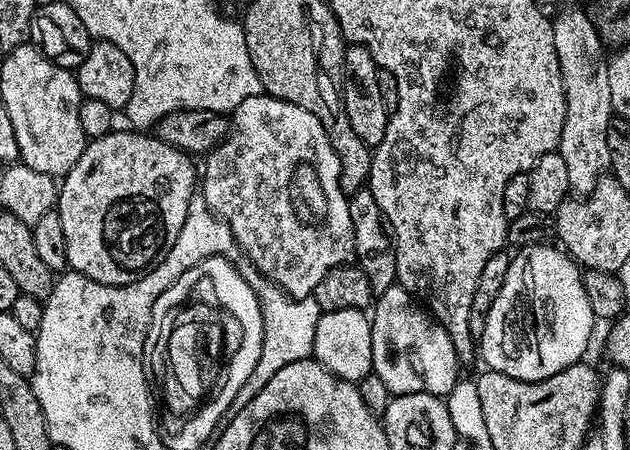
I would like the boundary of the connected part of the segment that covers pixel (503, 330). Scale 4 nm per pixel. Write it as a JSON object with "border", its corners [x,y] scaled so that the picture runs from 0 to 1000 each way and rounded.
{"border":[[[878,542],[878,547],[870,544],[829,547],[811,567],[813,584],[803,604],[803,622],[797,622],[797,649],[790,649],[789,662],[784,664],[784,676],[771,702],[771,729],[759,744],[759,787],[763,798],[768,793],[770,807],[767,811],[773,820],[794,822],[803,836],[821,840],[830,849],[859,849],[886,827],[892,827],[898,818],[905,818],[913,804],[922,802],[929,793],[925,787],[932,782],[933,767],[940,760],[940,731],[949,722],[943,684],[937,684],[937,664],[930,658],[927,611],[922,593],[900,556],[883,542]]]}

